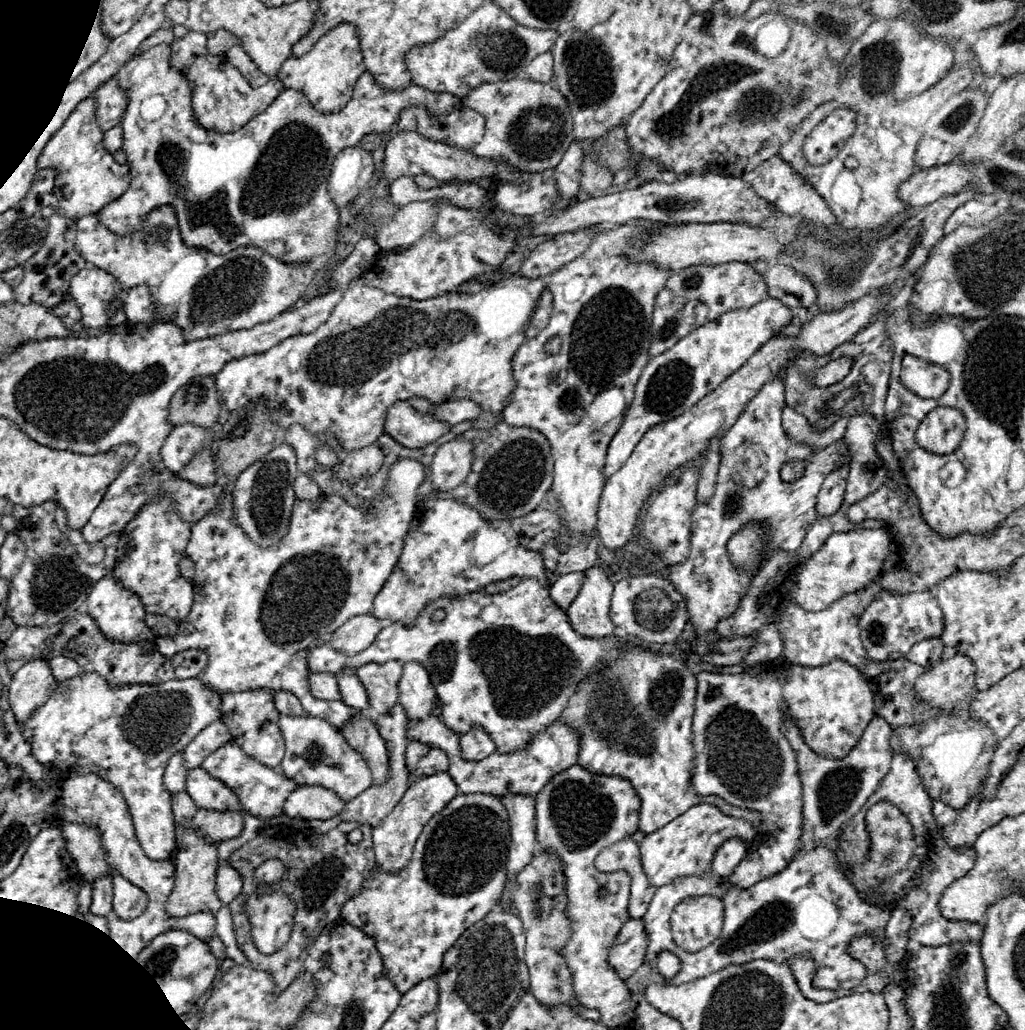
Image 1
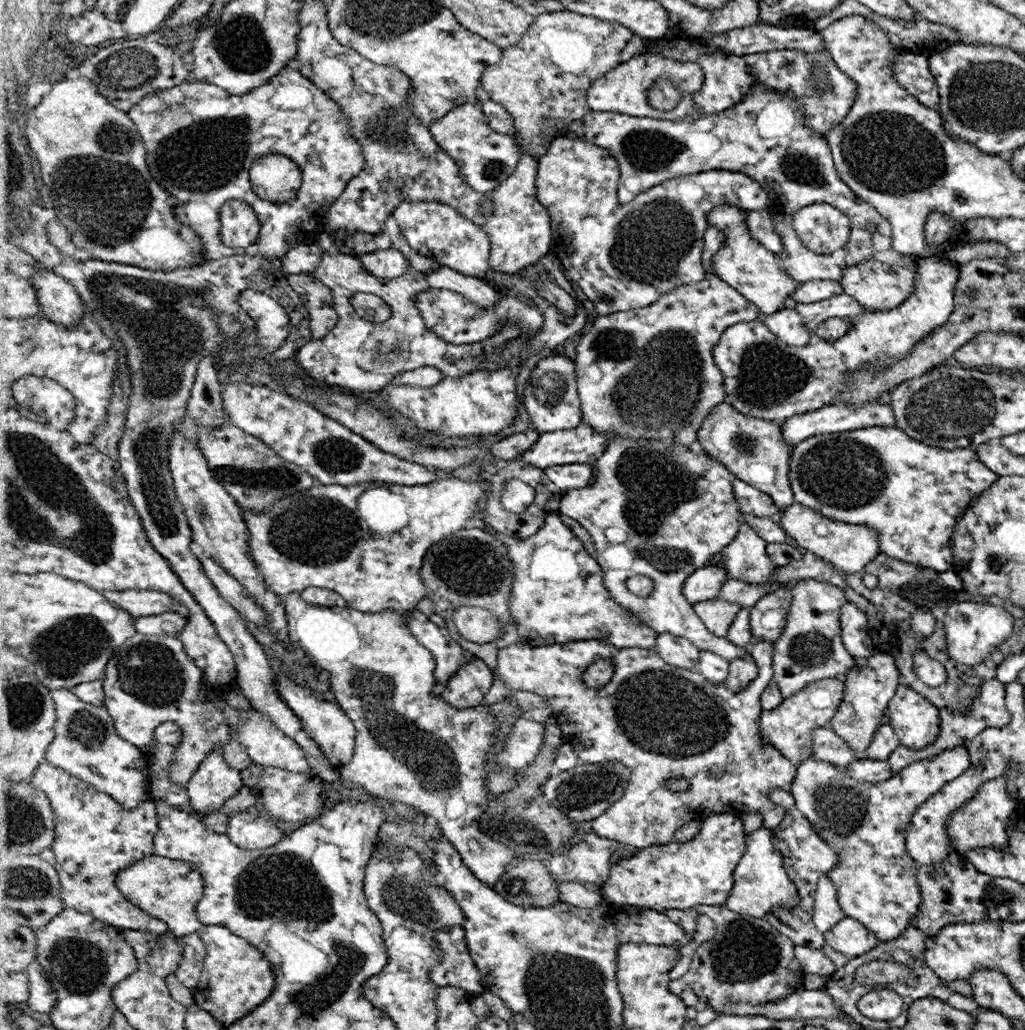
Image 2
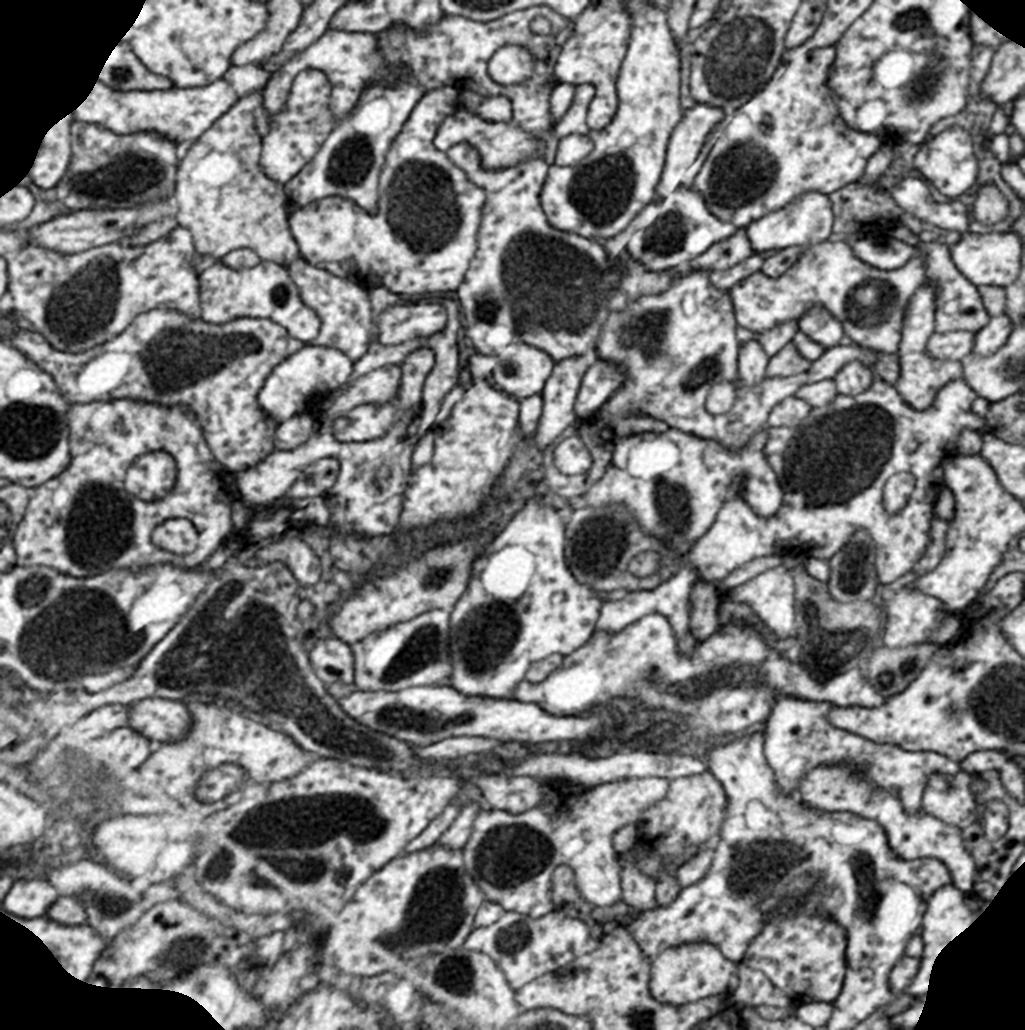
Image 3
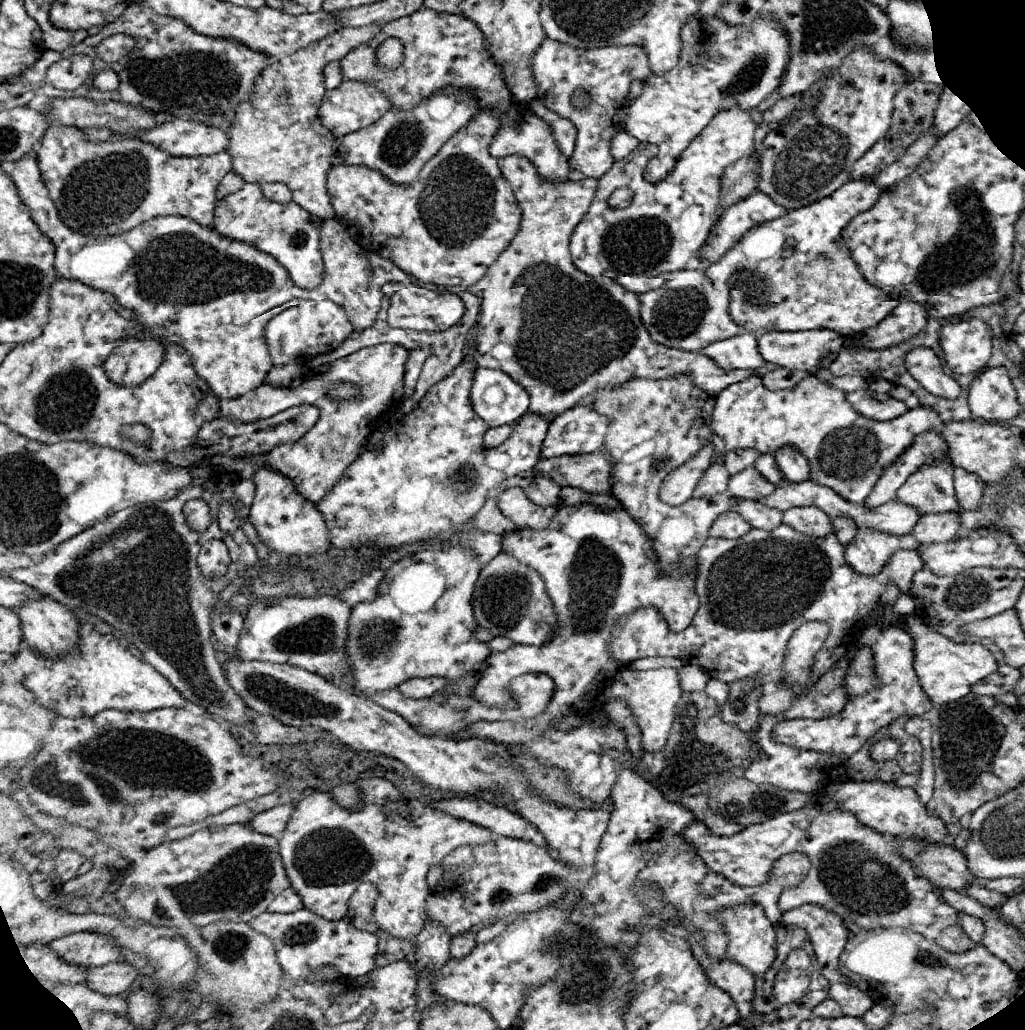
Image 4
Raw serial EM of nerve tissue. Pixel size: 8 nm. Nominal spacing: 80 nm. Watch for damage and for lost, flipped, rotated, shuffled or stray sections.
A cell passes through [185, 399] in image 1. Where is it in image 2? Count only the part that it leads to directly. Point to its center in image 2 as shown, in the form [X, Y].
[529, 884]

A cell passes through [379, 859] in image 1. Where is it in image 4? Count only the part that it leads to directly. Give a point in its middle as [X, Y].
[815, 350]

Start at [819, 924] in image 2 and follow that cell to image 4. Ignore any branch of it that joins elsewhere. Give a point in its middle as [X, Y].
[1006, 629]

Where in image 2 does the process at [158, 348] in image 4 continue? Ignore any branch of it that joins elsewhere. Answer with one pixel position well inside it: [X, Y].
[277, 178]

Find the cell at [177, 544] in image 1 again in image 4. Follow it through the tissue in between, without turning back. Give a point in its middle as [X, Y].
[901, 694]

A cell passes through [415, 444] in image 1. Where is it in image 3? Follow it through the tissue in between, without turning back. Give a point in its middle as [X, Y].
[702, 595]

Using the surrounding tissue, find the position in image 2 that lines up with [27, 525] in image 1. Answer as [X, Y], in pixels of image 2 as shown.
[701, 999]

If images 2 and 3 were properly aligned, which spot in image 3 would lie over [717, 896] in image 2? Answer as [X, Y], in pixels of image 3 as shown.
[1014, 522]

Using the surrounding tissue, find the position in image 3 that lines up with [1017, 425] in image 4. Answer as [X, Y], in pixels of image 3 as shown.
[1024, 223]

